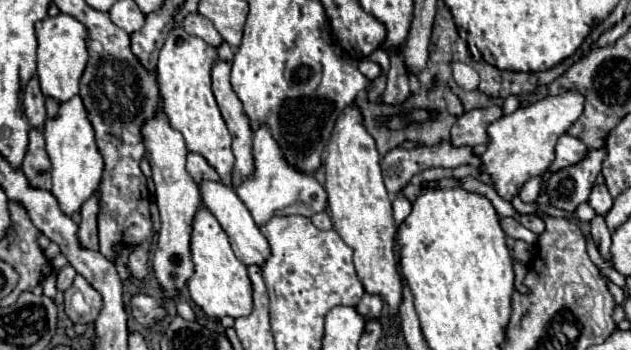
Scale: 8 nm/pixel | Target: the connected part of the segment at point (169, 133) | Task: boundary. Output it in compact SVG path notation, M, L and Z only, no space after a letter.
M159 99L157 111L153 117L145 119L141 127L143 143L145 143L145 157L153 171L155 181L155 203L159 207L161 215L161 231L157 239L157 249L153 253L153 269L157 275L159 285L163 287L167 297L175 297L181 293L181 289L187 285L187 279L191 277L191 251L189 251L189 235L191 235L191 219L197 211L197 205L201 203L199 187L195 185L193 177L187 173L187 147L183 141L183 135L175 131L169 125L169 119L163 111L163 99Z

